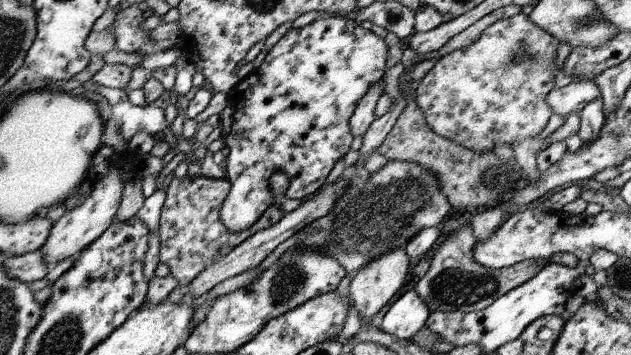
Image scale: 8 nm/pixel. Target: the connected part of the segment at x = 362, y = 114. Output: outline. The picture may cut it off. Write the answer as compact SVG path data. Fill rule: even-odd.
M378 80L376 84L370 86L370 90L364 94L364 98L358 102L354 114L350 116L349 126L352 137L364 136L368 131L368 128L374 122L375 107L379 100L379 97L384 93L385 85L383 80Z

